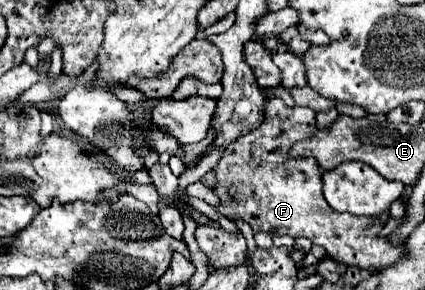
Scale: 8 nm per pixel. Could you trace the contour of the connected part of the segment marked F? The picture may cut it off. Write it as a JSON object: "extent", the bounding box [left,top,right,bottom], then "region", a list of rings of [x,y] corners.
{"extent":[213,96,407,274],"region":[[[273,96],[267,98],[263,104],[265,118],[259,128],[247,132],[245,136],[237,138],[233,144],[229,144],[213,168],[217,184],[213,186],[213,192],[219,196],[217,212],[227,216],[231,222],[243,220],[247,222],[253,232],[267,232],[271,236],[293,236],[293,238],[309,238],[315,246],[321,246],[327,250],[327,258],[333,258],[335,262],[355,266],[361,270],[371,270],[377,274],[377,270],[385,270],[385,266],[397,264],[407,252],[405,242],[391,244],[389,236],[381,236],[381,230],[385,228],[383,222],[377,222],[377,216],[355,216],[349,212],[335,212],[323,198],[321,190],[321,170],[317,166],[317,160],[313,156],[291,156],[289,150],[295,142],[307,140],[315,134],[315,112],[309,108],[289,108],[281,98]]]}

